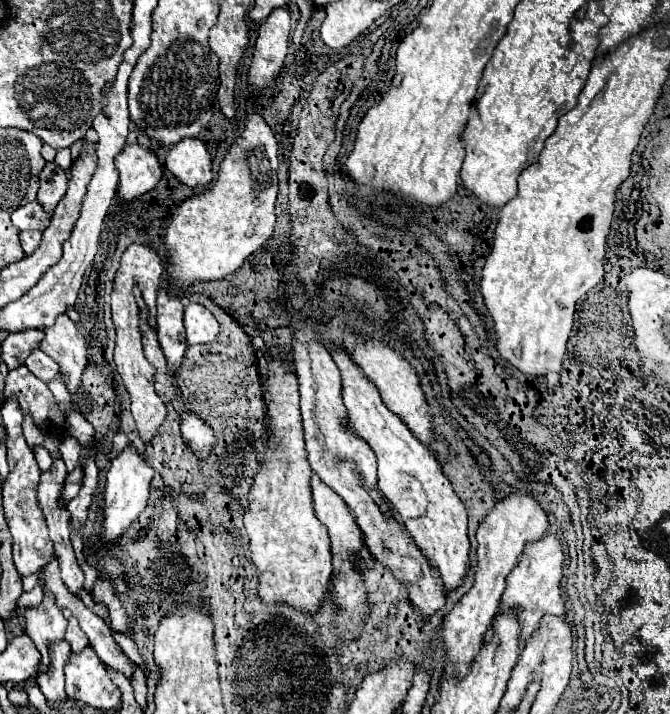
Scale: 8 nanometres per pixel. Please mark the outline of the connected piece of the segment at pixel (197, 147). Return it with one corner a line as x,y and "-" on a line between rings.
182,138
166,156
166,168
186,186
206,186
212,180
212,164
206,146
196,138

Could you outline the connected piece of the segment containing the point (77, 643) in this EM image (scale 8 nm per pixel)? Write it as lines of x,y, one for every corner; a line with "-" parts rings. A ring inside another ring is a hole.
70,616
68,620
68,630
66,630
66,642
70,644
72,652
82,652
82,648
88,646
88,640
86,640
86,634
80,630
78,626
78,620
74,616

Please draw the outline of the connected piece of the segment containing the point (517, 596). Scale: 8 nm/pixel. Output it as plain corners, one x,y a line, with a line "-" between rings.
546,534
544,538
526,546
526,552
522,554
518,566
510,572
506,580
506,590
502,594
502,600
494,618
498,618
500,614
516,616
516,620
520,622
520,650
526,646
528,638
534,636
534,632
540,628
540,620
546,614
554,614
554,616
564,614
564,602
560,596
562,562
564,562
564,552
558,538
554,538
552,534

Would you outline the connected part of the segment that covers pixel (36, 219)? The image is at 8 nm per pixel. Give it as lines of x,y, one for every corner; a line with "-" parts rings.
34,200
34,202
28,202
28,204
20,206
18,210
14,210
12,222
20,230
44,232
46,224
50,224
50,216
46,216
46,212
42,212
42,206

